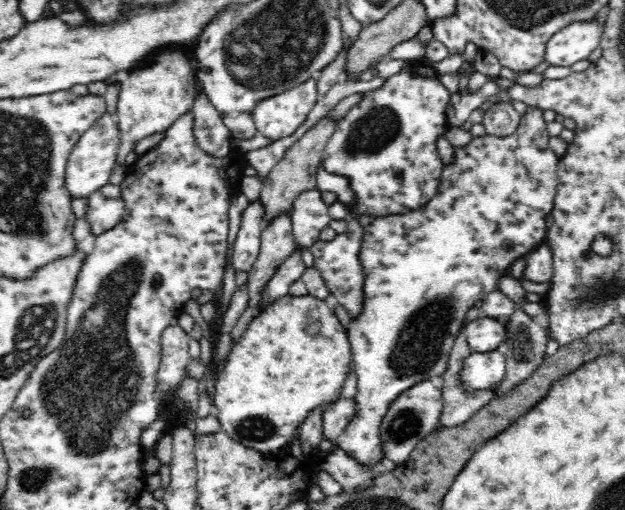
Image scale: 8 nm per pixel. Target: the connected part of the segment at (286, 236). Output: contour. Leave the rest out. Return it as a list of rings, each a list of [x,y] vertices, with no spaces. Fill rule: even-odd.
[[[280,214],[274,221],[270,221],[265,225],[265,229],[261,234],[261,245],[259,255],[254,261],[253,268],[248,271],[247,289],[249,290],[249,300],[246,309],[238,318],[234,328],[230,331],[231,343],[237,343],[243,332],[247,329],[254,317],[260,314],[257,306],[262,298],[262,292],[267,282],[274,276],[277,268],[293,253],[295,249],[295,240],[293,237],[293,228],[291,222],[291,214]]]

